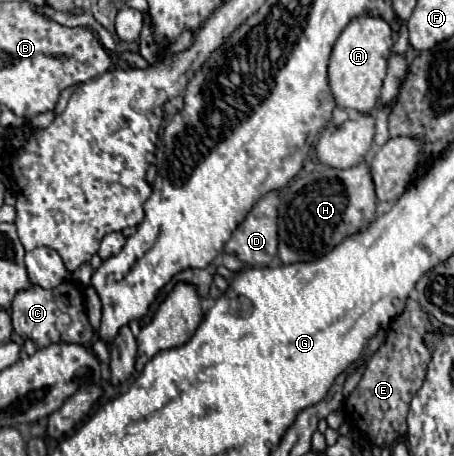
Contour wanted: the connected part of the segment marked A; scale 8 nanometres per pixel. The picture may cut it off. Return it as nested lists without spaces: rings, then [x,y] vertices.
[[[356,17],[338,37],[330,63],[328,63],[328,85],[334,101],[342,109],[354,109],[362,115],[370,113],[380,101],[382,81],[386,77],[386,63],[392,47],[392,29],[386,21],[376,17]]]

